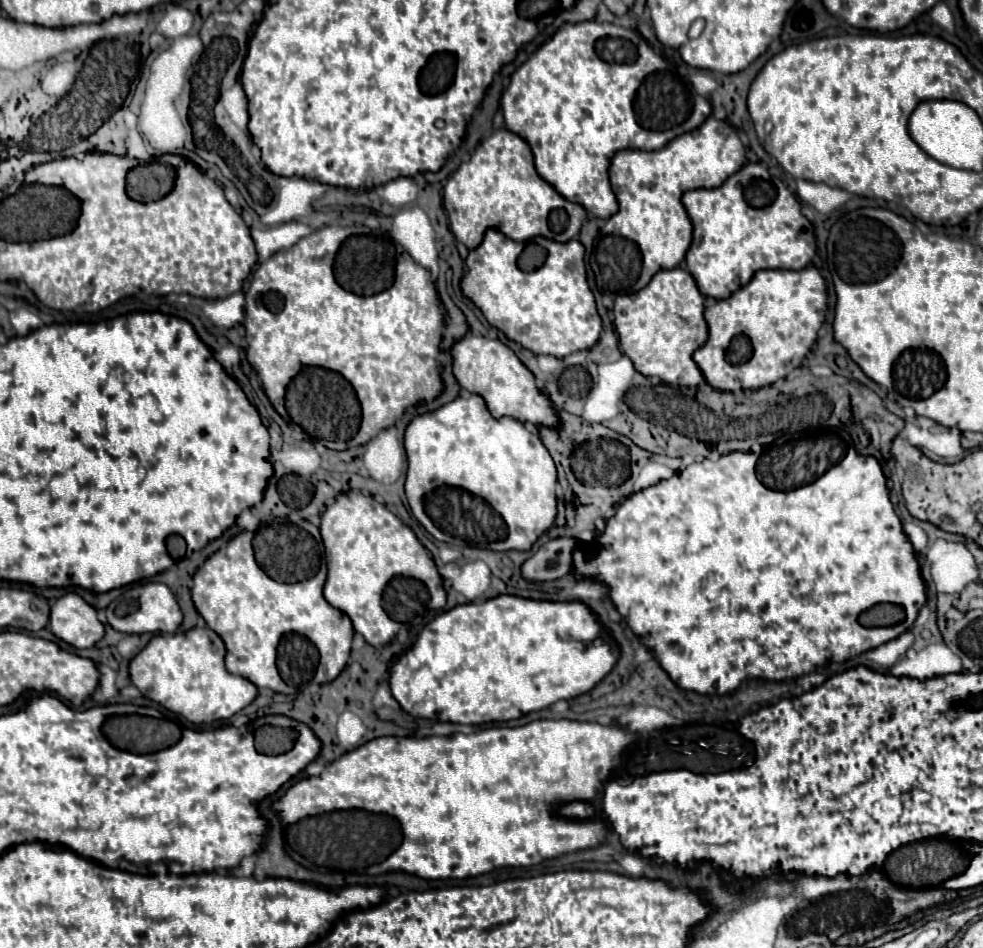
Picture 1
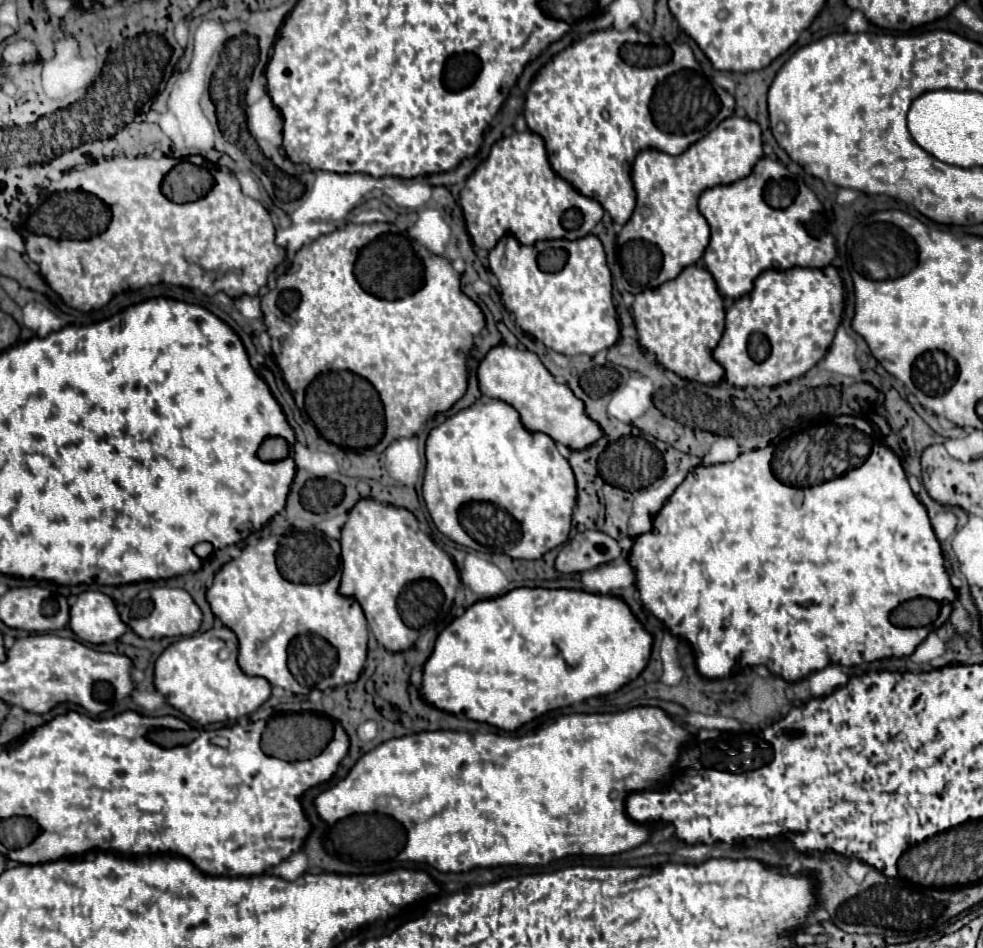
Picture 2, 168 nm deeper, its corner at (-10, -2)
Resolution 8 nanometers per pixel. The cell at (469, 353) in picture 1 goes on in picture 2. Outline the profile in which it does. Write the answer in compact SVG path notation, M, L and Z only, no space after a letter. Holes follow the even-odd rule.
M505 343L497 345L481 361L477 377L481 393L515 407L525 429L531 433L543 431L551 439L573 451L591 447L601 437L601 427L597 427L597 423L589 419L589 415L585 413L585 403L581 403L581 399L577 399L567 385L557 383L555 377L545 369L541 359L531 351L521 351Z

